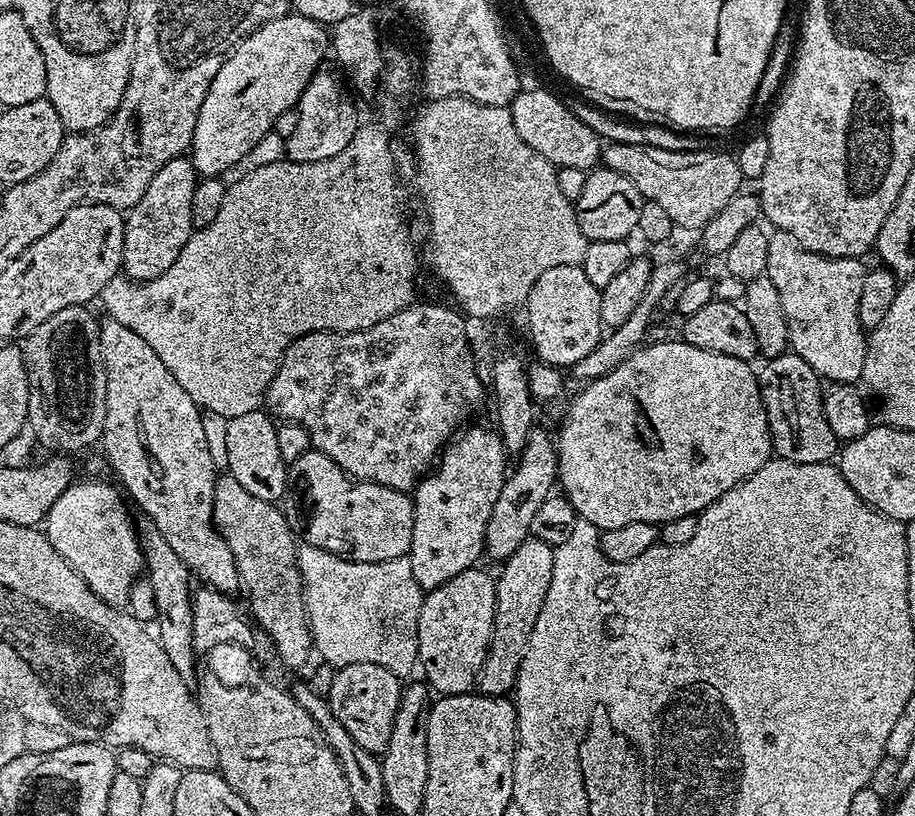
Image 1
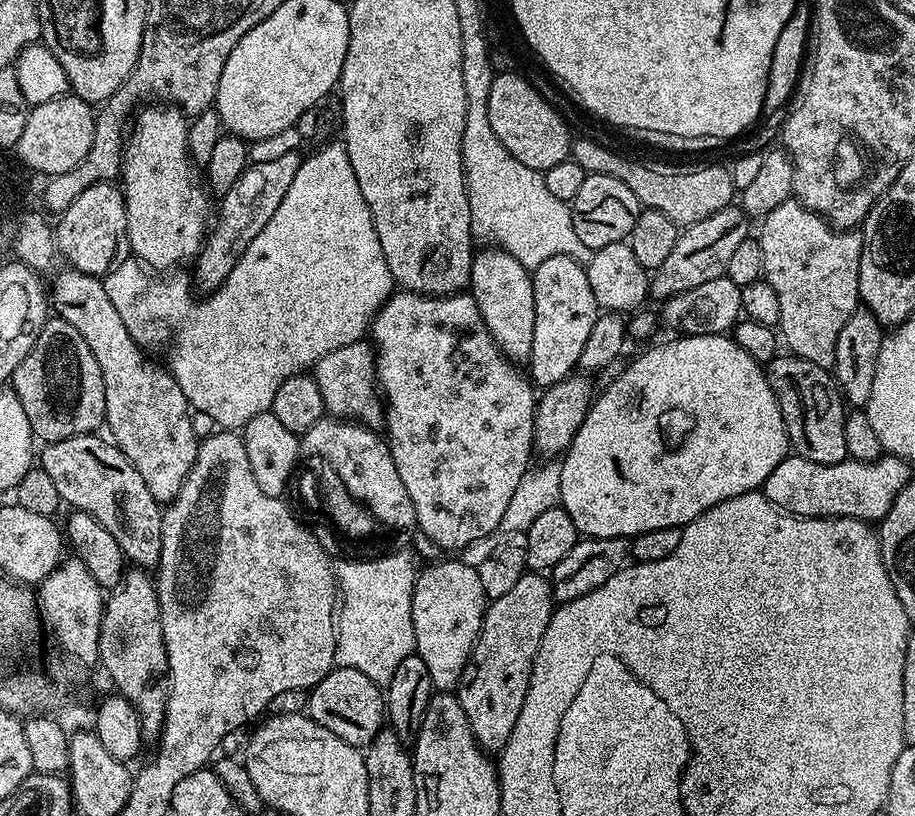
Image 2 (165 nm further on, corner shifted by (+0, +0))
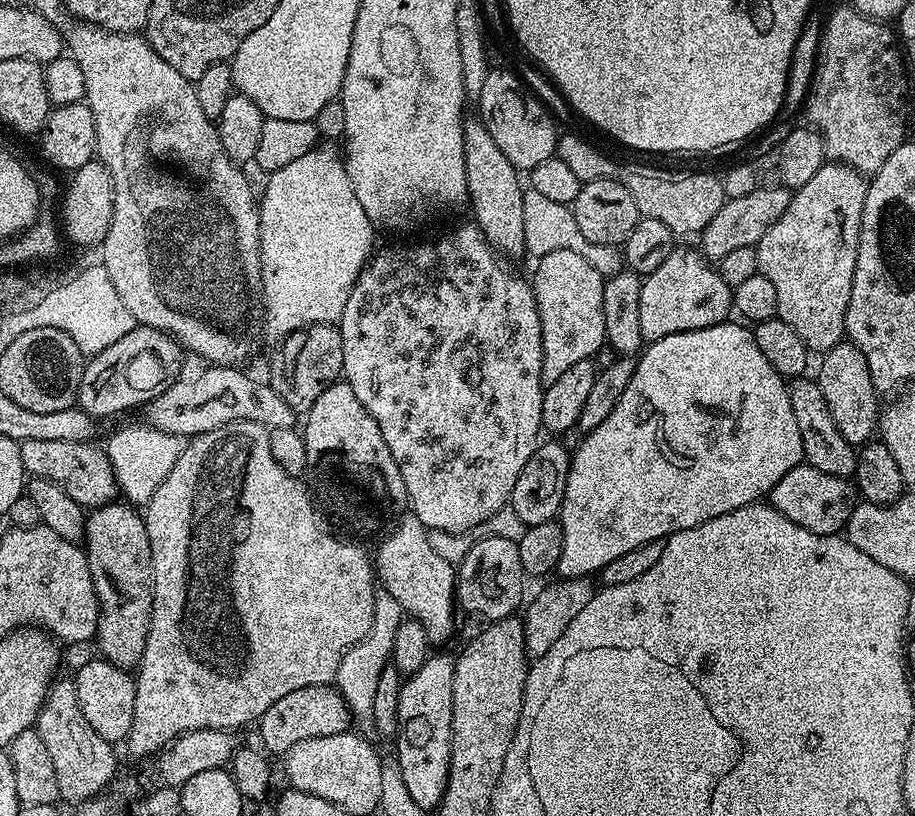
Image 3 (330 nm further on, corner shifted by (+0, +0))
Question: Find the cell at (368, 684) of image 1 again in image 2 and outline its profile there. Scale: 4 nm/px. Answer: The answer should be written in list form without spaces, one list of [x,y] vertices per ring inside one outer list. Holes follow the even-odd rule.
[[[333,667],[308,692],[306,715],[314,722],[326,726],[330,734],[338,734],[342,742],[363,749],[386,724],[386,696],[381,685],[370,682],[362,670]]]

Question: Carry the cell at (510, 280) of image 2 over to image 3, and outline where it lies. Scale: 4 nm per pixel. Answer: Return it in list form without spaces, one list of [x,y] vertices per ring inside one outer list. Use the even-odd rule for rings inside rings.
[[[468,114],[464,118],[464,161],[466,162],[467,203],[472,204],[471,219],[482,230],[486,242],[501,257],[525,255],[524,247],[524,194],[525,185],[521,173],[498,150],[490,130],[479,115]]]

